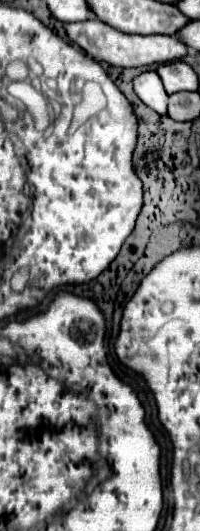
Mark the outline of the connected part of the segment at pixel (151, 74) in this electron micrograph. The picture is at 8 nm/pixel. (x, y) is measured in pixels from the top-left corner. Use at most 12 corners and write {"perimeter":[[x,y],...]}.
{"perimeter":[[154,69],[134,81],[134,93],[156,113],[166,113],[168,95]]}

